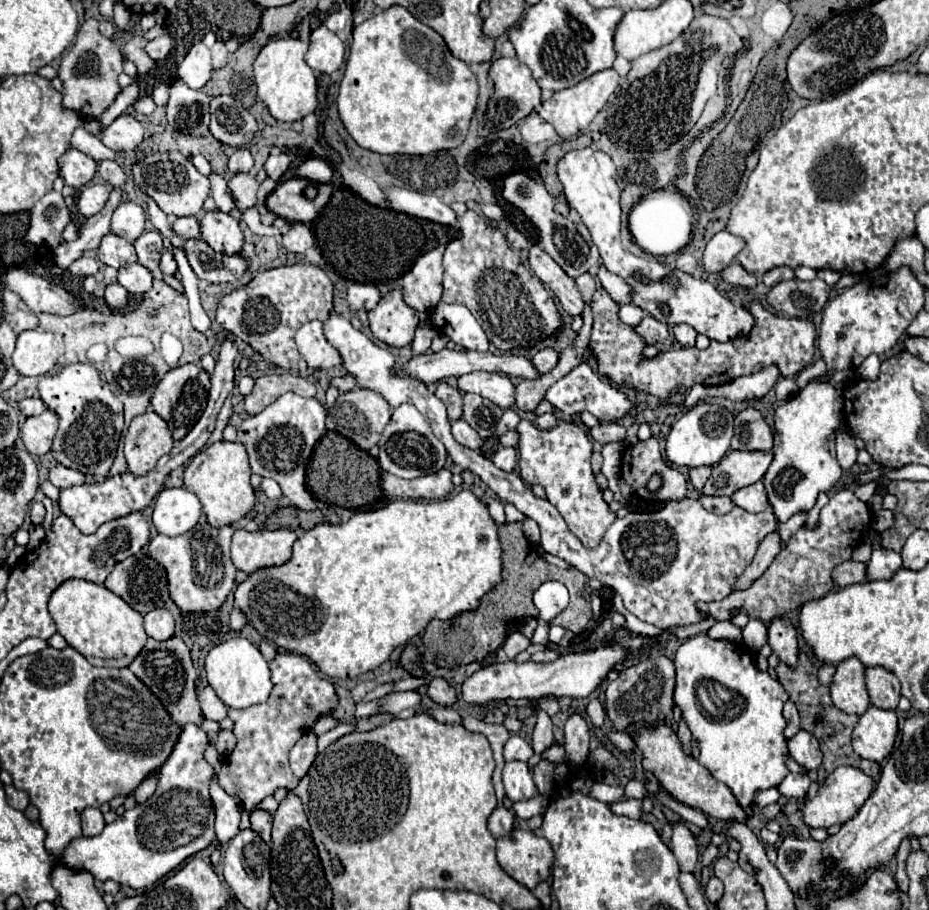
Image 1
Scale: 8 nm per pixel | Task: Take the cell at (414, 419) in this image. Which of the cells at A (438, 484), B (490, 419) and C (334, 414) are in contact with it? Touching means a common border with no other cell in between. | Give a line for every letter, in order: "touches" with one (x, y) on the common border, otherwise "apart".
A: touches (411, 478)
B: apart
C: touches (384, 427)

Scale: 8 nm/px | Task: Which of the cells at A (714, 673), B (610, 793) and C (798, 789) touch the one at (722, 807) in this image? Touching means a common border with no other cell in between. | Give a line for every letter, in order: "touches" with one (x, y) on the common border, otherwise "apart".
A: touches (722, 782)
B: apart
C: apart

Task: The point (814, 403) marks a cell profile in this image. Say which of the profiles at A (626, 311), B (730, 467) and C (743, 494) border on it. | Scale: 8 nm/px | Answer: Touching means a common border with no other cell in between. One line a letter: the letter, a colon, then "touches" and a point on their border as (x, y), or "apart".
A: apart
B: touches (768, 465)
C: touches (766, 493)

